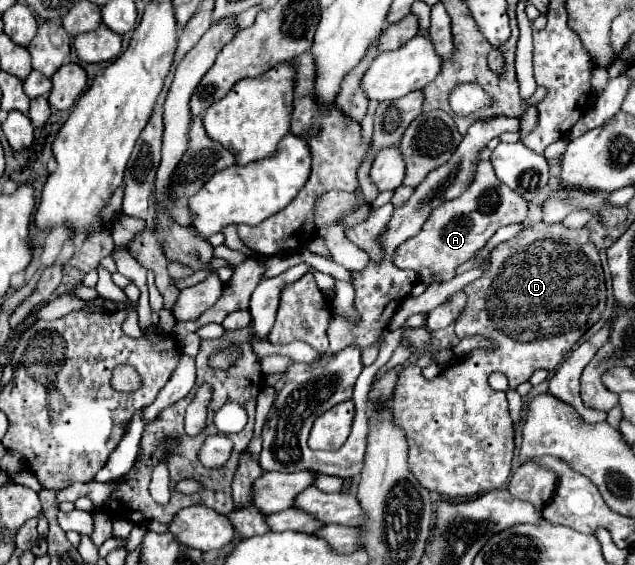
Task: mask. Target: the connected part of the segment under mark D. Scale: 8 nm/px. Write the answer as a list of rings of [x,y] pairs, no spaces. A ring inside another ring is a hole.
[[[543,221],[527,223],[513,239],[499,243],[491,253],[489,269],[479,279],[465,285],[463,291],[467,293],[467,307],[455,323],[455,335],[459,339],[483,335],[485,339],[495,341],[497,347],[475,349],[433,379],[425,379],[417,365],[409,365],[399,375],[393,399],[393,423],[405,431],[409,443],[409,471],[425,489],[437,491],[447,499],[501,489],[511,473],[515,449],[513,419],[509,417],[505,393],[491,389],[487,377],[499,371],[509,379],[509,385],[517,389],[517,385],[527,381],[535,369],[555,371],[583,333],[599,321],[607,299],[599,251],[589,239],[589,229],[569,229],[563,223]]]

